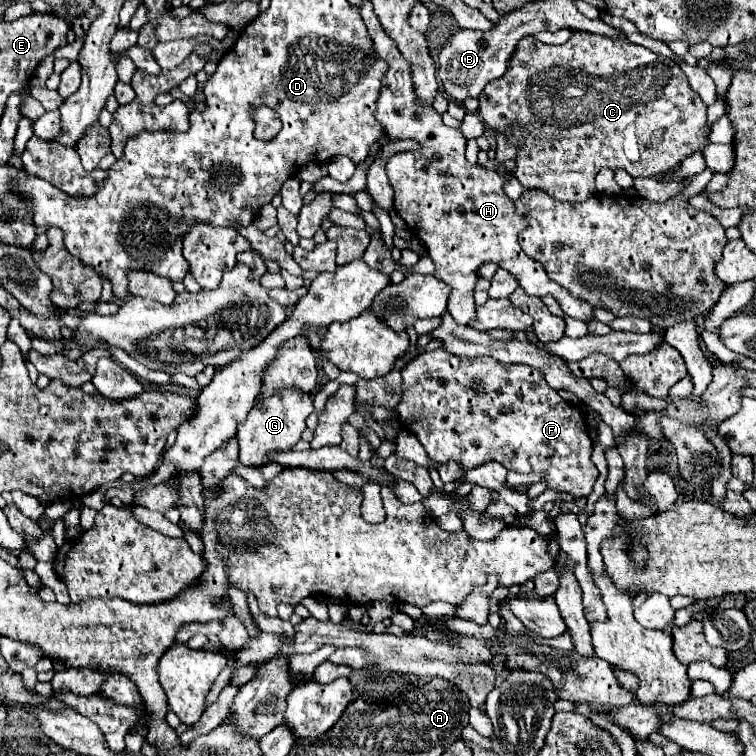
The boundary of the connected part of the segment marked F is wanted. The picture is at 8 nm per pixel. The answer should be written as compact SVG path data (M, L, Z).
M438 348L414 358L402 370L402 378L404 394L398 404L400 420L404 428L420 440L432 460L448 462L454 458L464 470L476 468L488 460L498 460L512 472L544 472L546 484L552 490L560 490L576 498L592 492L598 470L592 462L594 442L588 436L586 418L582 428L582 410L562 400L560 394L546 384L540 370L532 370L522 364L502 364L490 356L460 358Z

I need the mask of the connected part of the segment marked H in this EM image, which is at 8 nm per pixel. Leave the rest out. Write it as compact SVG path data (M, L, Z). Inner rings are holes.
M364 2L360 16L368 28L376 56L388 64L374 116L392 140L414 138L422 144L422 150L418 152L396 152L386 158L386 174L390 186L394 188L394 210L410 232L424 242L426 252L436 266L434 276L452 288L448 296L448 312L452 318L464 326L474 320L474 286L478 280L478 268L484 262L496 262L500 268L508 270L518 280L520 288L524 288L530 296L552 296L564 314L590 322L594 306L570 296L568 290L552 282L542 264L530 260L520 248L518 234L528 226L528 222L516 214L512 200L504 194L502 186L506 178L502 178L496 170L484 170L464 158L466 140L462 132L448 128L434 108L420 108L414 102L416 94L410 80L410 62L384 34L370 2Z

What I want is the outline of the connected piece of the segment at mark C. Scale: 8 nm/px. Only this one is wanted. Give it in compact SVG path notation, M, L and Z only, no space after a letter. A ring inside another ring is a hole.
M576 30L572 32L570 40L562 46L548 46L538 42L534 36L528 36L524 40L520 40L508 70L504 76L500 76L500 80L492 80L492 84L486 84L484 92L478 96L478 116L480 120L492 128L494 132L502 132L506 136L512 134L512 126L514 124L522 124L528 130L528 138L524 138L520 142L520 150L516 154L516 170L514 176L516 180L526 186L526 188L542 188L546 190L550 196L564 200L564 202L584 202L590 196L597 194L595 185L596 174L600 172L600 168L626 168L630 176L642 176L642 178L658 178L668 174L670 170L674 170L684 158L688 158L690 154L694 154L696 150L702 150L708 144L706 138L706 106L702 102L702 98L690 88L686 74L680 70L680 66L670 60L664 58L660 54L654 54L652 50L638 46L634 42L628 42L626 38L608 38L608 36L600 36L600 34L592 34L592 32L584 32L584 30Z

